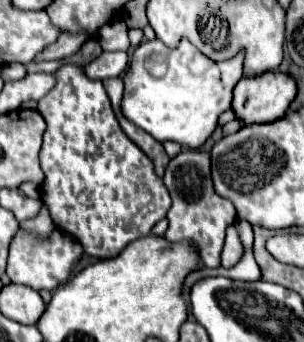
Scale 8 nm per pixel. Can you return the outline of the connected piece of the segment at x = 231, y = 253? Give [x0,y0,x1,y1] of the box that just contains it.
[222,227,244,267]

